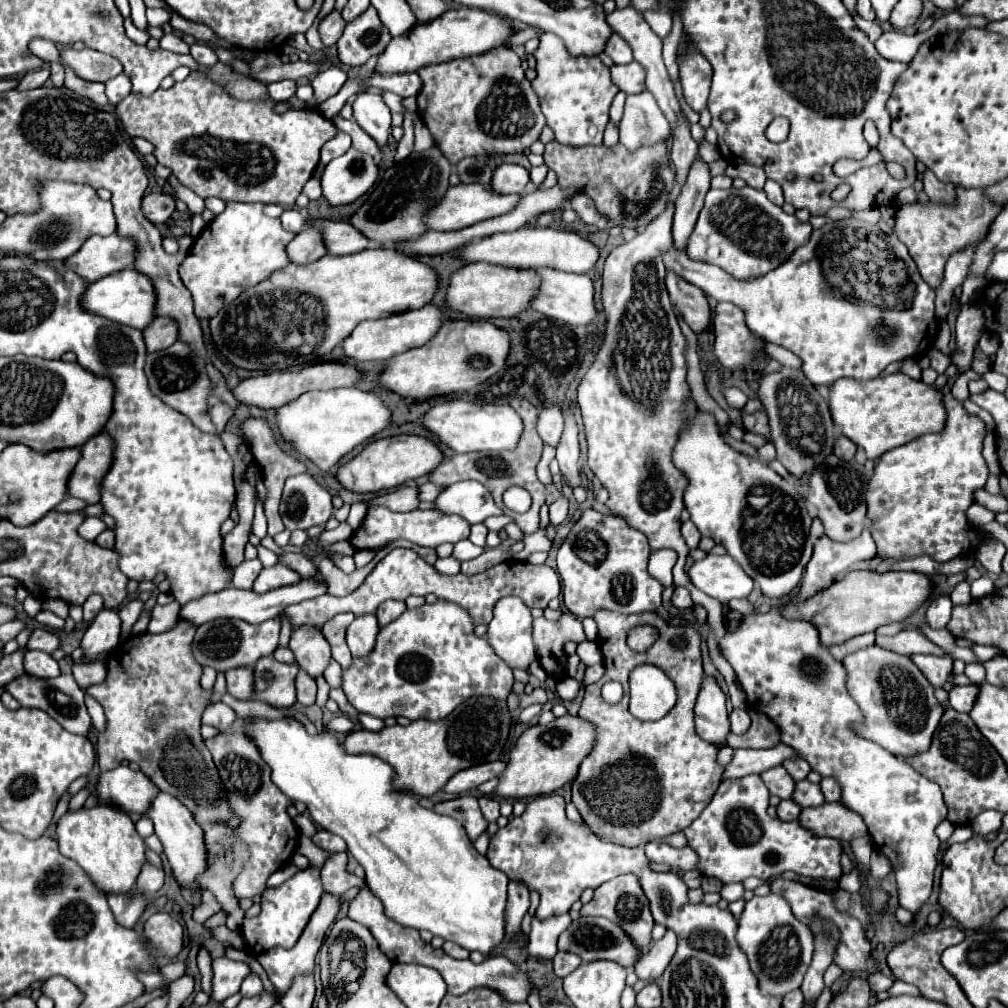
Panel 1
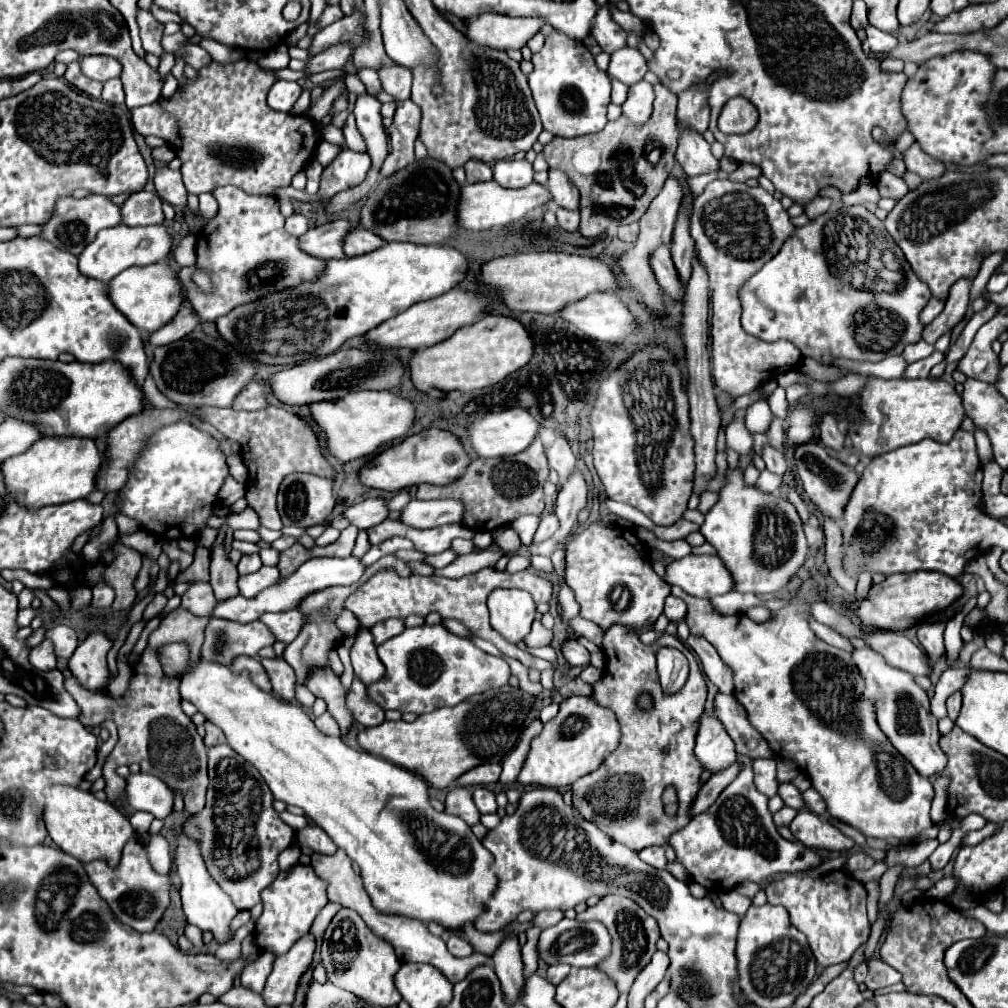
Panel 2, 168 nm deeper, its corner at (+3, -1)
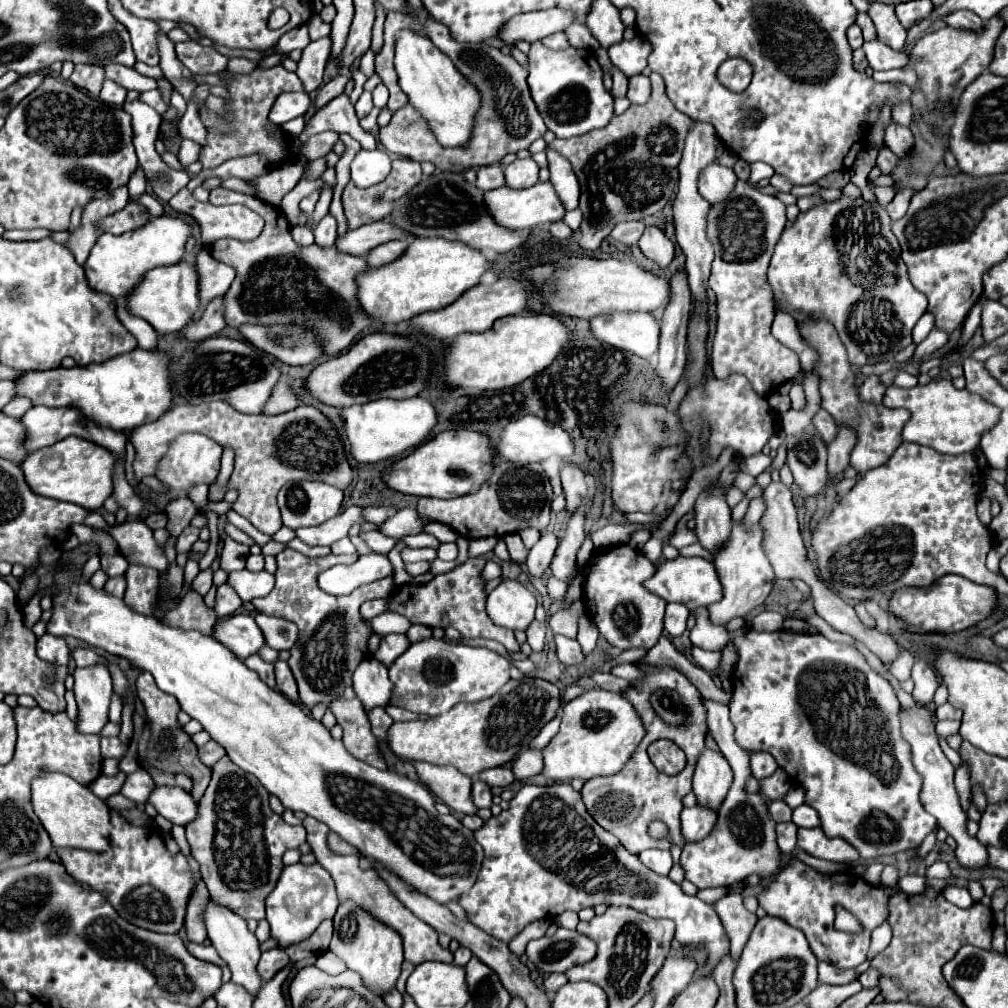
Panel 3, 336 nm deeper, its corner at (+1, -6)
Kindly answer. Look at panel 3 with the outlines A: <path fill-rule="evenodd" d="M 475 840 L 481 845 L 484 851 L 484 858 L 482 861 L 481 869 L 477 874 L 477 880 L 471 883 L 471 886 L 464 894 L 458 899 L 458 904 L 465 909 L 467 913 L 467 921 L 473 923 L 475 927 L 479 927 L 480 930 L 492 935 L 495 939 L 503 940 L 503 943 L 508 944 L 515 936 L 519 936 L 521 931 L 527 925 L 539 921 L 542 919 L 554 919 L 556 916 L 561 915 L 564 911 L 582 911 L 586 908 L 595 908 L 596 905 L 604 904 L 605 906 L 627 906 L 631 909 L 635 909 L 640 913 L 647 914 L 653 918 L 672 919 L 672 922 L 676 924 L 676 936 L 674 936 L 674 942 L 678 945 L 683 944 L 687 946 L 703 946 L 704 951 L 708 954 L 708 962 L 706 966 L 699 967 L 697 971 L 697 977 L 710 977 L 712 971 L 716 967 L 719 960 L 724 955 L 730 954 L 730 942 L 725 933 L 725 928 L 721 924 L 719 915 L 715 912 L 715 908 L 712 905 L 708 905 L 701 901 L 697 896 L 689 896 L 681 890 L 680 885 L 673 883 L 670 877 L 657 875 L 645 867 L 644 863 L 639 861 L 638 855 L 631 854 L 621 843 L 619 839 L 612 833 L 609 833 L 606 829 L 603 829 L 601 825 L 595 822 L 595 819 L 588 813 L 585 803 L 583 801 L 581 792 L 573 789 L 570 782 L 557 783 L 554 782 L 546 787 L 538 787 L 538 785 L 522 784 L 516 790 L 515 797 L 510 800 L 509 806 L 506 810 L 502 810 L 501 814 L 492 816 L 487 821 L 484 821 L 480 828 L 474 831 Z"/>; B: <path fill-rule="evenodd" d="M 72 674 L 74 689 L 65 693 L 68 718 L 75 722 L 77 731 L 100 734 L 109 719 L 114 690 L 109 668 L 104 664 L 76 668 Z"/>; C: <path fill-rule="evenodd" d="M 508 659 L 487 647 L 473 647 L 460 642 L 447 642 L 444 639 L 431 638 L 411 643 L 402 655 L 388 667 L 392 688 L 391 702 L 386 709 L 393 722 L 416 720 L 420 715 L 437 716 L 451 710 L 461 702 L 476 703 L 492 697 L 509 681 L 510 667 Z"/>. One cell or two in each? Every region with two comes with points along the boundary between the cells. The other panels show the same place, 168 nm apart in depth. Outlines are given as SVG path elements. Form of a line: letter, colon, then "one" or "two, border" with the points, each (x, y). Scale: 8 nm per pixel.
A: one
B: two, border (72, 690), (77, 707), (75, 721)
C: two, border (390, 704), (406, 708), (417, 716)

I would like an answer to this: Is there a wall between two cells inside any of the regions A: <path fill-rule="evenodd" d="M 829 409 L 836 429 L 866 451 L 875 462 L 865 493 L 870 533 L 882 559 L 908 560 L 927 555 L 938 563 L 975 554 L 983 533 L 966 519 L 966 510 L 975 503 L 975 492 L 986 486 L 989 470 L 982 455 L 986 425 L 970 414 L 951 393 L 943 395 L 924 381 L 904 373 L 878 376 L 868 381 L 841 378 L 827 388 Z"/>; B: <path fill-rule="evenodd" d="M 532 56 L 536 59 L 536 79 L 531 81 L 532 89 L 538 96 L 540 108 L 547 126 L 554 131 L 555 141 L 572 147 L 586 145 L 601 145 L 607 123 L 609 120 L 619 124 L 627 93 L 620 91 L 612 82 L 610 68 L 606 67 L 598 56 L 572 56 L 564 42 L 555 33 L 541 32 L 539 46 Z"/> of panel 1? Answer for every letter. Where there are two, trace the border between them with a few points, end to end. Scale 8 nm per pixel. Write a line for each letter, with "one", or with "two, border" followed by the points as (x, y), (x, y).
A: two, border (943, 395), (946, 424), (940, 432), (917, 436), (906, 444), (883, 452), (874, 461)
B: two, border (619, 90), (614, 95), (609, 106), (608, 115), (610, 119)

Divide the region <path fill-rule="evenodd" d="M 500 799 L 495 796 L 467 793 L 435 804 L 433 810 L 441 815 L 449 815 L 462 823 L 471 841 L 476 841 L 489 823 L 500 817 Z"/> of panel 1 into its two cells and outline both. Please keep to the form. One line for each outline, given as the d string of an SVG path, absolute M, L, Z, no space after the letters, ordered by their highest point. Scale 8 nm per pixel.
M467 793L435 804L433 810L441 815L449 815L462 823L471 841L476 841L489 822L482 815L476 793Z
M477 795L482 815L489 823L496 822L500 817L500 799L495 796Z

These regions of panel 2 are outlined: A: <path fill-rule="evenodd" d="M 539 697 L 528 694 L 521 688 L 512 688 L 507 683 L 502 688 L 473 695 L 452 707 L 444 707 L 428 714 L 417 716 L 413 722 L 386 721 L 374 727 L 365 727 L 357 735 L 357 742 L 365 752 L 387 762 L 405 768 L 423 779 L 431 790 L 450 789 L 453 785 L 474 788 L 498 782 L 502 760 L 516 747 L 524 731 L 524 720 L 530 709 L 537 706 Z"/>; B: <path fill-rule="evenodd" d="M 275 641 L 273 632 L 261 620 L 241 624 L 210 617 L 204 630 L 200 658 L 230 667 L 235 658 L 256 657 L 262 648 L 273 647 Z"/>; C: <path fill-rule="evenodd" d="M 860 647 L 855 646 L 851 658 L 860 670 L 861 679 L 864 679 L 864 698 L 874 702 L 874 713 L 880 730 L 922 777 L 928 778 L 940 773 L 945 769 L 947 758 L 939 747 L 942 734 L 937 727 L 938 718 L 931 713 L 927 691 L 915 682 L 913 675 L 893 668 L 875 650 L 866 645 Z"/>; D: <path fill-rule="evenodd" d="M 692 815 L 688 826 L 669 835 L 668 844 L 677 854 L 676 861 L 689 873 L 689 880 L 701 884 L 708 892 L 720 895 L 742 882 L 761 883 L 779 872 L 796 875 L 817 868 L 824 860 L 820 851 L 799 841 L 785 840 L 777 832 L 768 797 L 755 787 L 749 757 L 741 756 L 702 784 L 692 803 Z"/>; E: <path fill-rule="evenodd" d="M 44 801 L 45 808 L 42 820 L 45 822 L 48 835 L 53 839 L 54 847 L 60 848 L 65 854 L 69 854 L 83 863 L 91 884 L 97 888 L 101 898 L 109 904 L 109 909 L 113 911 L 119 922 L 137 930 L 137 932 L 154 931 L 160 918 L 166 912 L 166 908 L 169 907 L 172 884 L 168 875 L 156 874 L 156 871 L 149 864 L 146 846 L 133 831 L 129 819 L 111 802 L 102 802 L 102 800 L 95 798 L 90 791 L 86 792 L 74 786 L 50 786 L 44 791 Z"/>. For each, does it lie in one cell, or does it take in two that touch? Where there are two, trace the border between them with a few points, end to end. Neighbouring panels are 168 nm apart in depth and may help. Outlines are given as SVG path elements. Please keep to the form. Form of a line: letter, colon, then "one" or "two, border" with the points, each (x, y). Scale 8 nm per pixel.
A: two, border (500, 764), (498, 762), (482, 762), (474, 765), (466, 770), (454, 784)
B: one
C: one
D: two, border (740, 759), (741, 767), (739, 773), (703, 812), (696, 813), (693, 816)
E: two, border (135, 835), (123, 846), (120, 860), (114, 867), (111, 867), (102, 860), (83, 863)

